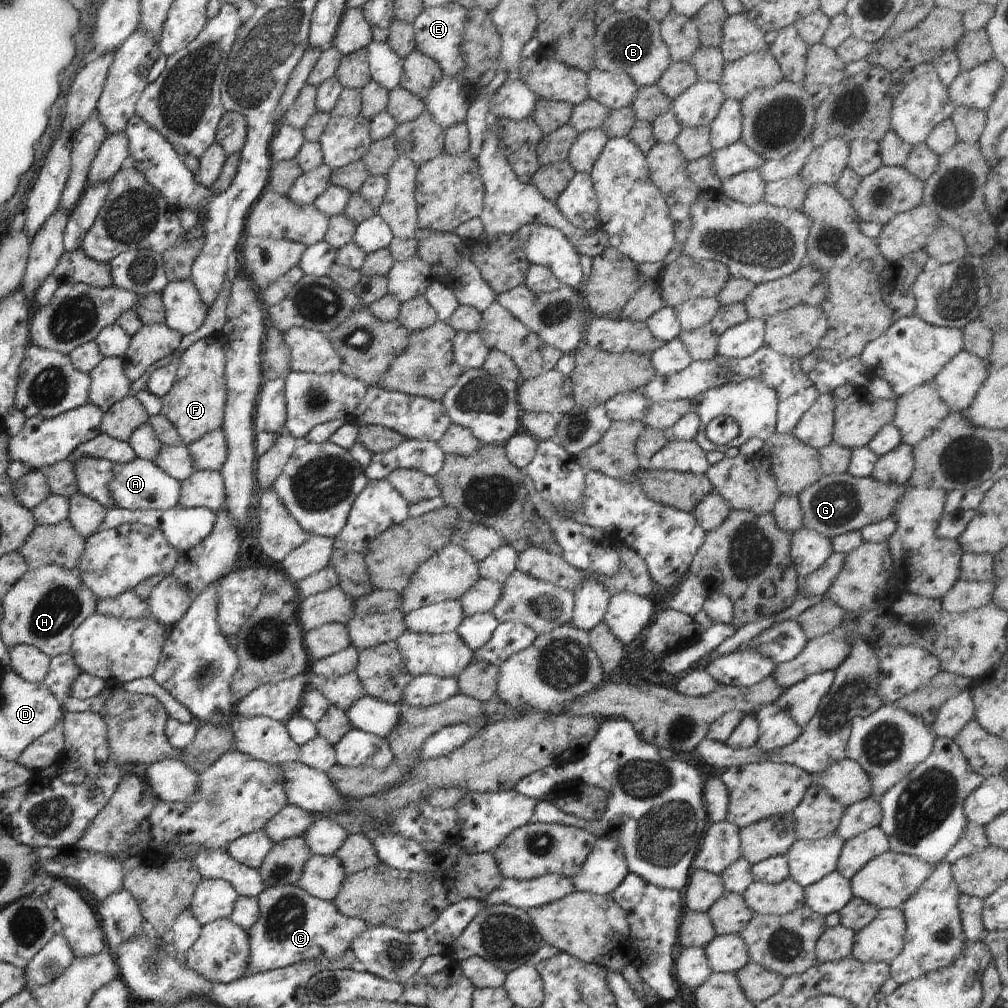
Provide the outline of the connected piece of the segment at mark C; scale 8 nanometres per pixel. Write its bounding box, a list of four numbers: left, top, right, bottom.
[242,884,372,977]

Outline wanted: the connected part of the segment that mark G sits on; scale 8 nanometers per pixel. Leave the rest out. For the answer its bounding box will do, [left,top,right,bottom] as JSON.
[800,472,908,539]

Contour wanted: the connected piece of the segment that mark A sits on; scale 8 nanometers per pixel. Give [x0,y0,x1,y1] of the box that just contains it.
[107,457,180,509]

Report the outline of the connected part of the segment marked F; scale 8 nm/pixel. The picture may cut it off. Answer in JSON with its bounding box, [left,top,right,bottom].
[160,336,227,446]

